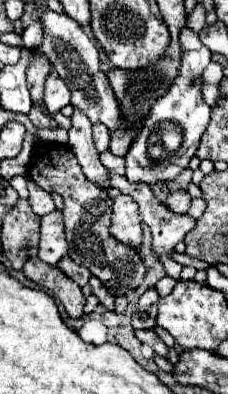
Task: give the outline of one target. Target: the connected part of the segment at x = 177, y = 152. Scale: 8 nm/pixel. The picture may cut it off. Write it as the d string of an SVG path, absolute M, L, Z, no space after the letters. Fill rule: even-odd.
M184 28L180 34L180 46L182 46L182 64L180 74L176 82L172 84L172 90L152 106L150 116L132 144L132 150L128 150L126 160L126 178L130 182L144 182L144 184L158 184L158 182L172 182L180 176L182 170L188 168L188 162L194 158L200 138L210 122L210 106L202 98L202 86L196 78L202 76L202 70L210 64L210 50L200 42L198 34Z

